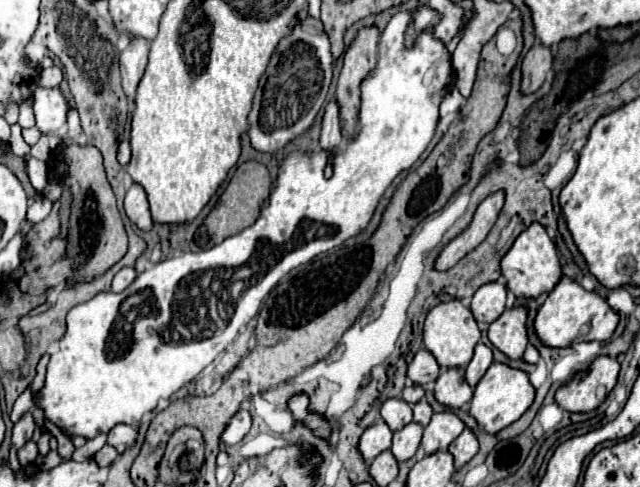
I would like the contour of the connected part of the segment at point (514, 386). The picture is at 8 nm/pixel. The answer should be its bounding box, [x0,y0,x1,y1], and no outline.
[469,362,535,434]

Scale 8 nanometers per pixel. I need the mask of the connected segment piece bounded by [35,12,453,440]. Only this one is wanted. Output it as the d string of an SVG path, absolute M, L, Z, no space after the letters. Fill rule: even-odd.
M409 12L395 14L379 40L377 70L361 84L363 104L359 110L359 134L355 142L347 142L345 152L337 150L333 178L323 176L327 152L293 152L283 160L269 204L261 210L261 216L253 226L223 240L211 250L185 252L161 260L137 274L133 284L121 294L99 292L91 300L69 310L67 332L59 340L59 350L51 354L43 388L35 394L35 404L43 408L43 414L51 424L69 436L91 440L117 424L139 422L147 412L155 410L159 400L169 400L225 350L239 334L239 328L257 314L263 298L287 272L309 262L317 254L343 244L347 238L357 236L367 226L379 198L393 178L411 168L431 142L439 120L439 104L453 84L451 56L447 54L445 44L435 40L431 32L421 32L415 40L415 48L407 50L403 46L407 22ZM125 300L131 304L123 306Z

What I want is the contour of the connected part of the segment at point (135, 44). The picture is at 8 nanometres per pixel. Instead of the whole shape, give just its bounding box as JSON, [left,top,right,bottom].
[119,36,149,100]

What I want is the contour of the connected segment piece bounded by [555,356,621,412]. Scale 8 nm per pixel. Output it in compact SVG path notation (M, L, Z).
M599 356L587 370L577 372L567 384L563 384L557 394L555 402L569 412L589 412L601 404L599 388L603 386L609 394L617 384L621 364L617 358Z

